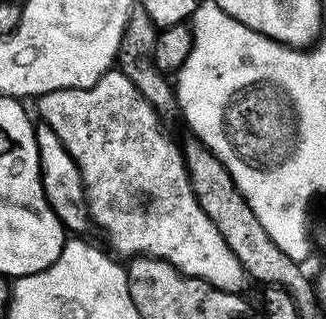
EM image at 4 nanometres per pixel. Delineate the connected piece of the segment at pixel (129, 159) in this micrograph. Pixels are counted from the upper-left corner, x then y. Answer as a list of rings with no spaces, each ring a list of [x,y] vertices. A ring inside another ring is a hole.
[[[111,69],[90,87],[39,95],[36,103],[42,114],[41,122],[52,128],[56,137],[60,137],[64,149],[68,149],[72,161],[76,161],[86,186],[86,200],[90,206],[93,226],[99,227],[106,234],[111,247],[109,250],[115,256],[142,255],[162,259],[183,275],[203,279],[221,291],[245,292],[248,276],[244,265],[240,265],[232,249],[228,249],[224,237],[220,237],[220,229],[216,229],[196,199],[179,144],[170,143],[169,137],[162,132],[164,127],[158,114],[148,105],[148,101],[144,101],[128,77],[124,77],[117,69]]]

